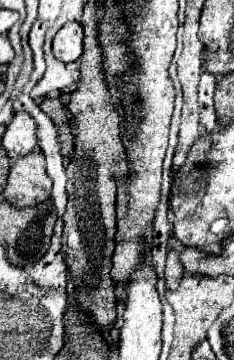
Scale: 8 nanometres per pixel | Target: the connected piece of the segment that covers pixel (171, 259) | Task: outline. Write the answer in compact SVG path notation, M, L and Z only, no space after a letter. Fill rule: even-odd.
M181 252L167 254L167 264L165 264L165 288L167 290L177 290L183 278L183 266L179 266L179 254Z

